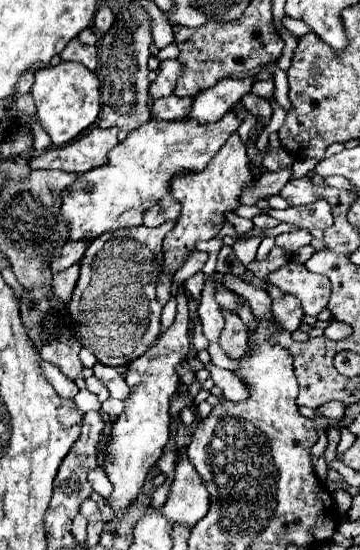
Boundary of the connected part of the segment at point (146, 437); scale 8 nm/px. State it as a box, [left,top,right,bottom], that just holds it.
[103,285,189,517]

